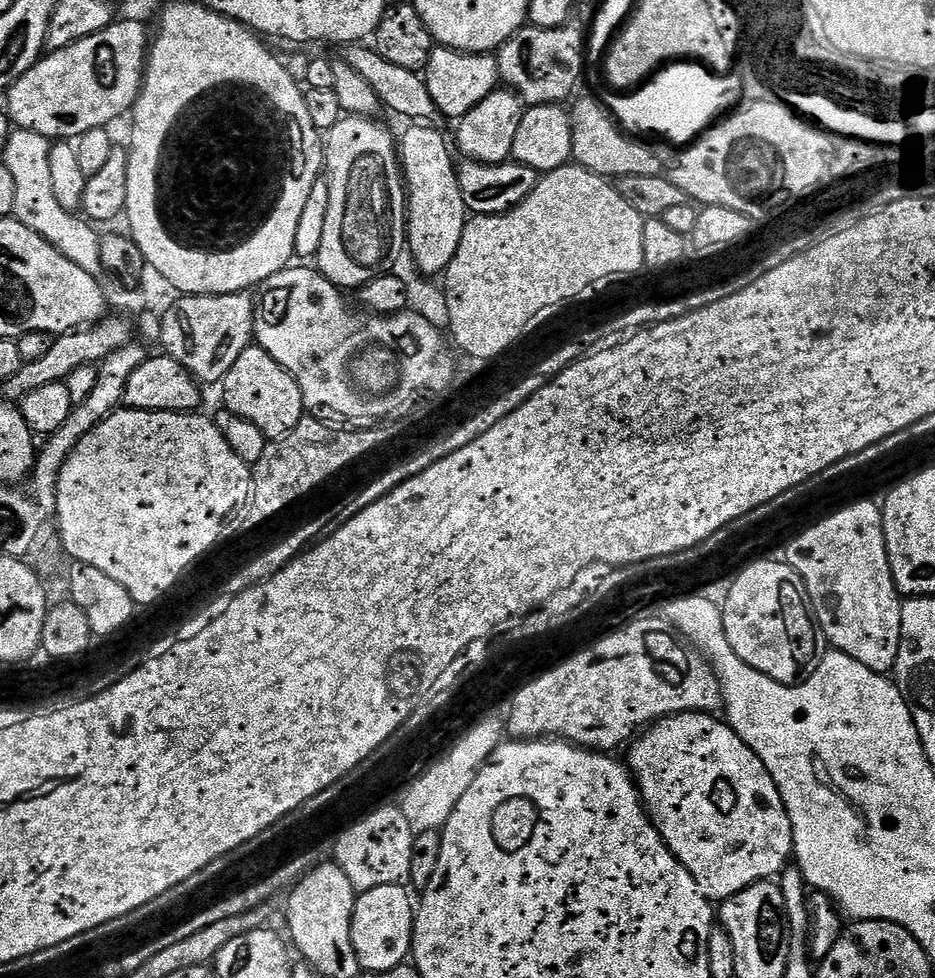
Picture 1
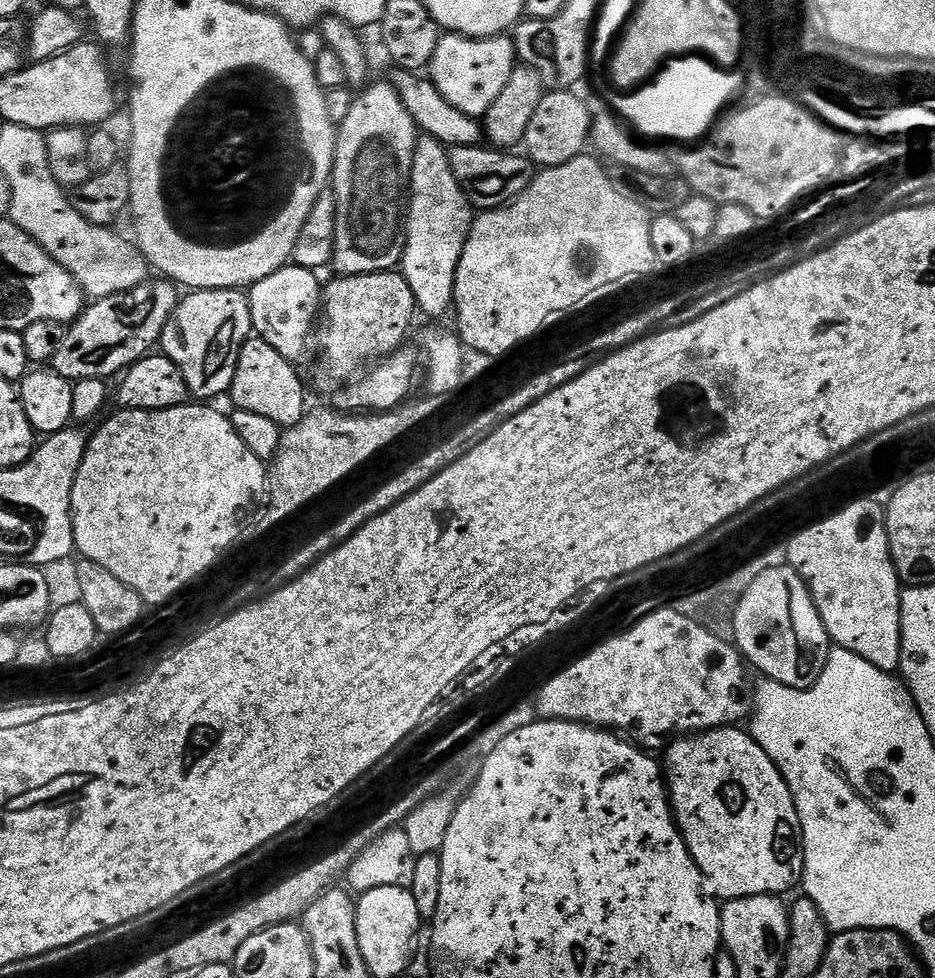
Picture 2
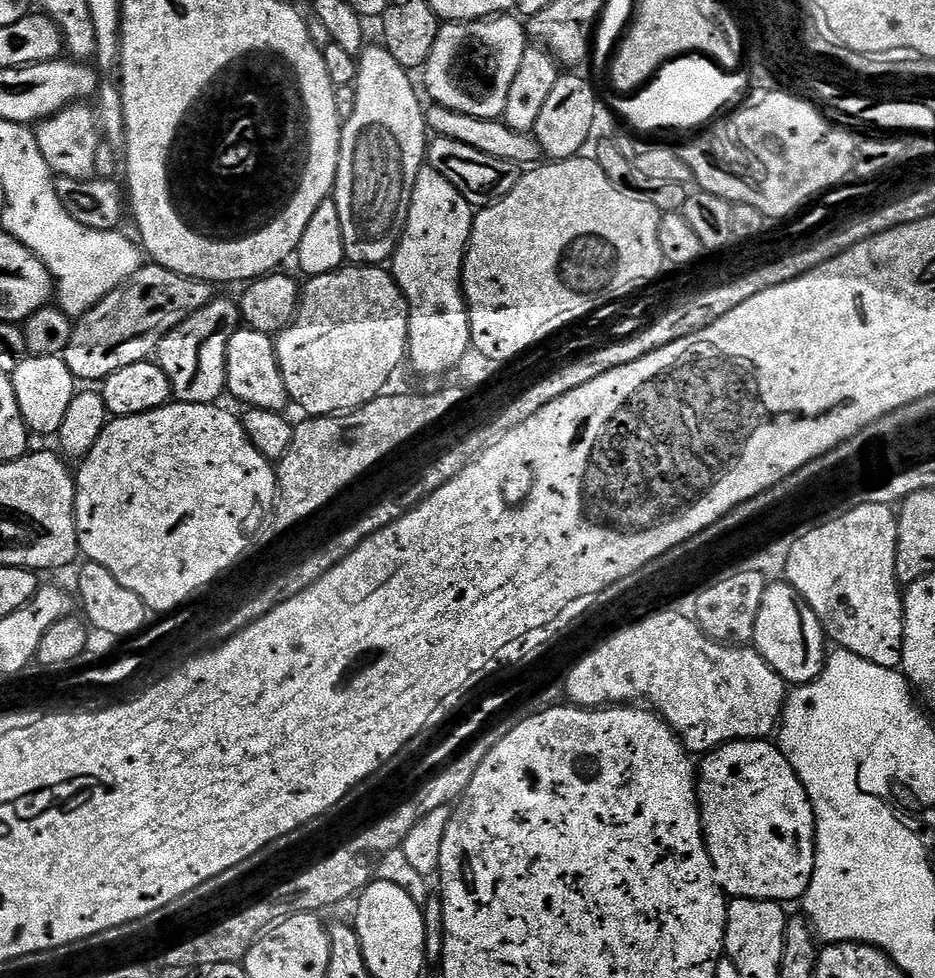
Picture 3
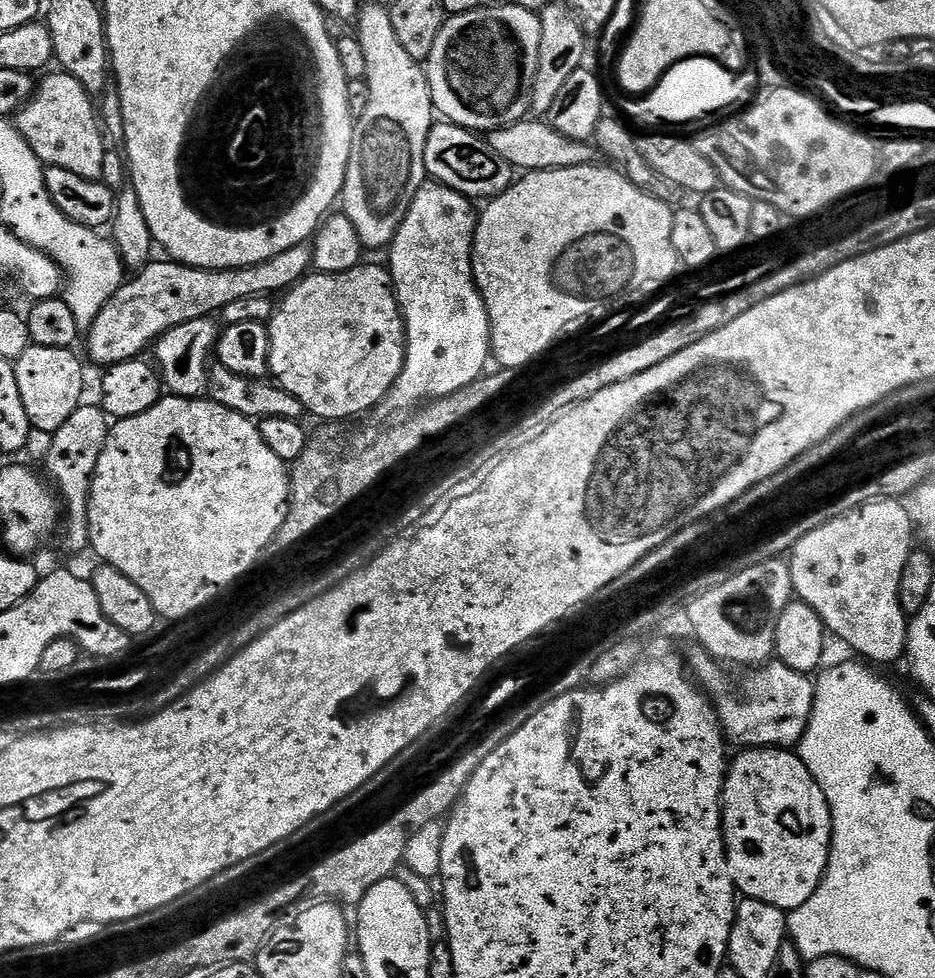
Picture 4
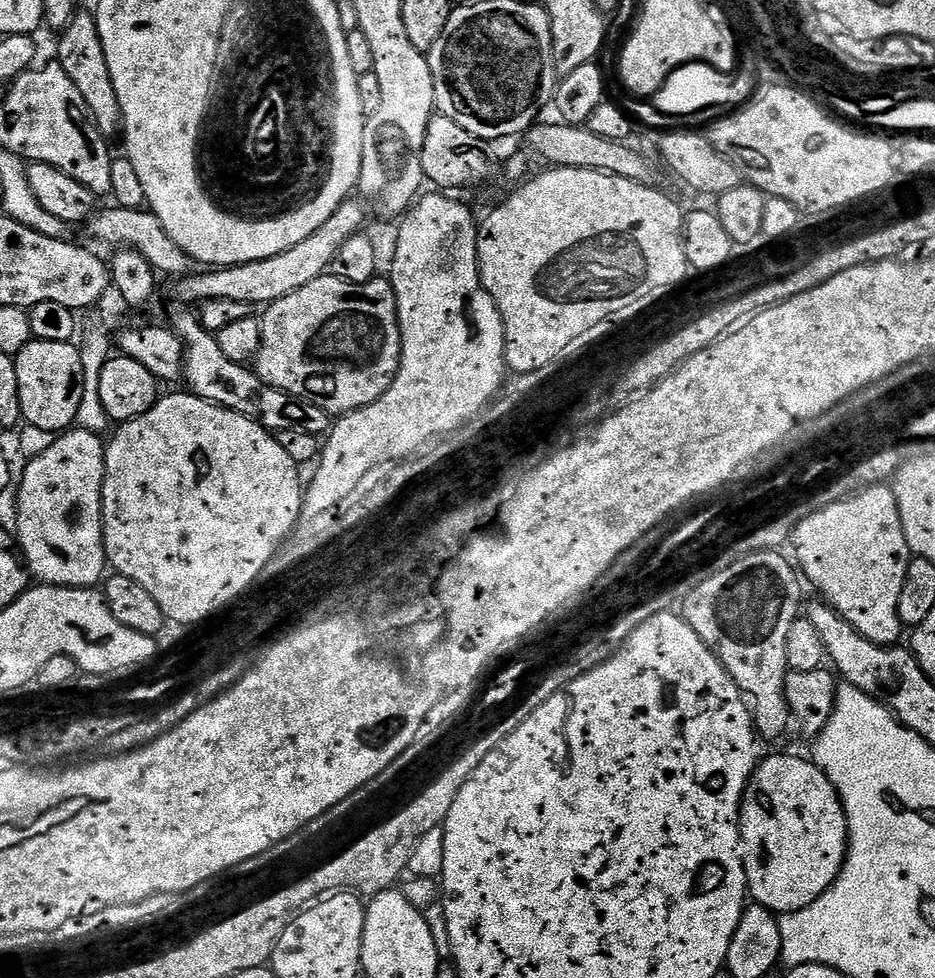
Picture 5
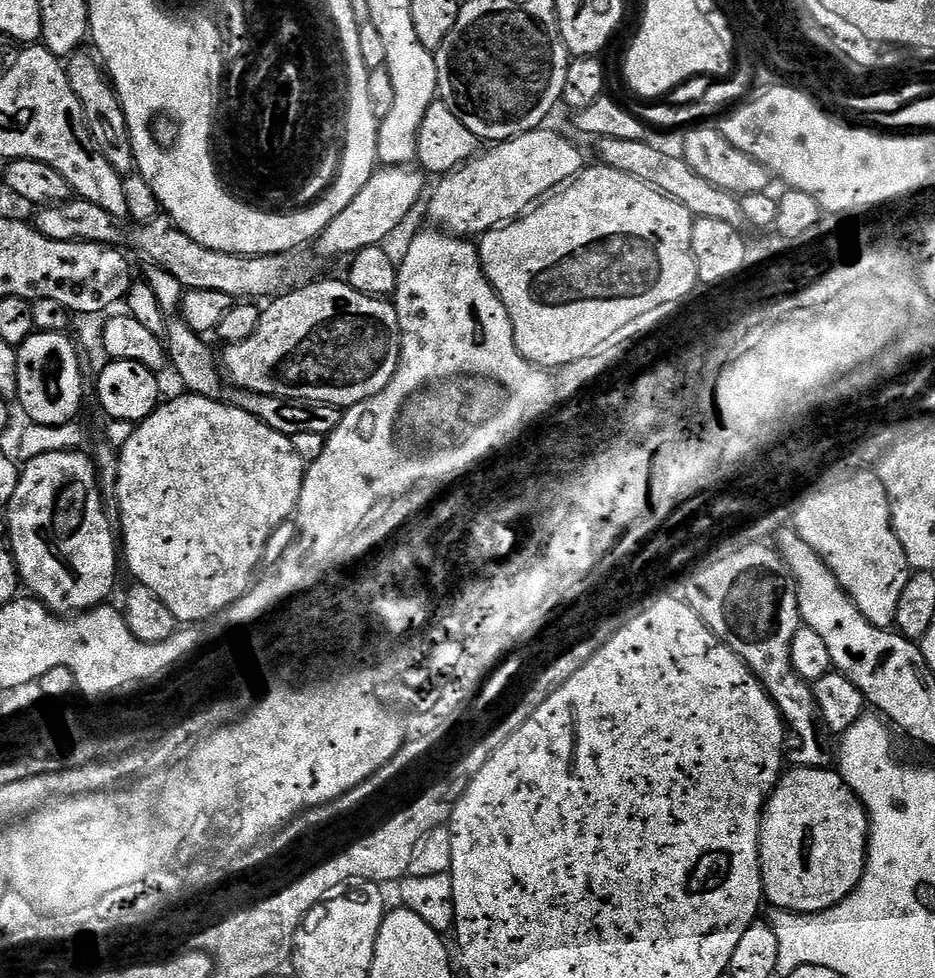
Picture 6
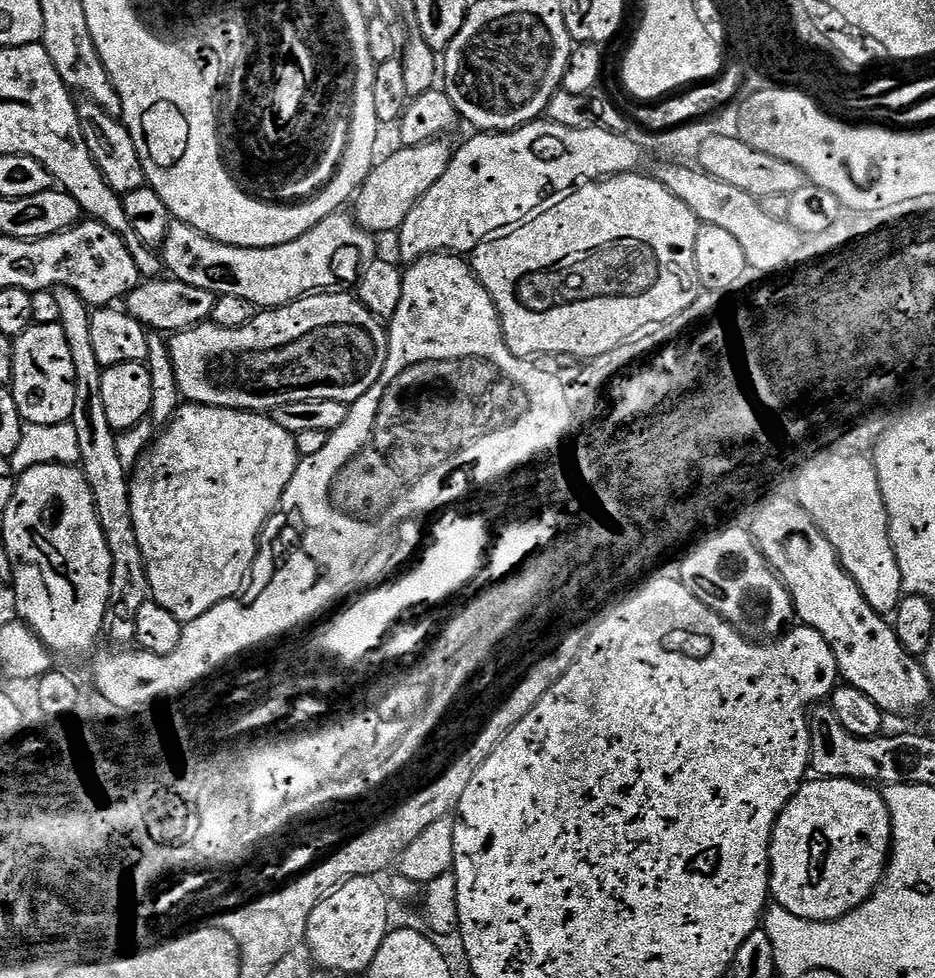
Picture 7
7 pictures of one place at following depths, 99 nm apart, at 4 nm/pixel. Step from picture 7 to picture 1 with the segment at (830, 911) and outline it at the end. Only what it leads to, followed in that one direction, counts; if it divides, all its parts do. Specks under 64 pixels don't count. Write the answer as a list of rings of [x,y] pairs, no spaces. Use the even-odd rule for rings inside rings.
[[[683,712],[677,716],[667,716],[657,720],[655,724],[649,724],[635,740],[631,741],[627,749],[629,752],[626,763],[640,790],[640,799],[643,800],[644,807],[648,809],[648,816],[652,819],[653,826],[660,832],[660,837],[668,843],[669,850],[676,855],[678,862],[682,862],[682,866],[686,866],[686,870],[690,870],[694,882],[698,882],[704,896],[713,902],[723,902],[729,900],[734,894],[746,890],[751,884],[779,877],[780,873],[789,867],[794,853],[792,851],[792,823],[786,806],[782,802],[782,794],[778,794],[778,786],[774,786],[774,778],[770,770],[766,770],[762,758],[758,758],[754,750],[750,750],[750,746],[742,742],[742,738],[738,738],[738,734],[728,723],[723,719],[716,719],[720,718],[706,712]]]

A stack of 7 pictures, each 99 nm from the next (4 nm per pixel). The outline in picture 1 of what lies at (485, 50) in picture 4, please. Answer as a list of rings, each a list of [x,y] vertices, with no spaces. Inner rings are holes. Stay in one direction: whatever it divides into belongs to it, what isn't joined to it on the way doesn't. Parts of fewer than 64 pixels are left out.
[[[433,47],[430,62],[423,73],[430,96],[434,98],[436,111],[441,117],[449,116],[452,122],[458,122],[478,102],[482,102],[489,94],[497,91],[501,83],[500,66],[497,57],[492,54],[478,52],[459,52],[453,48]]]

